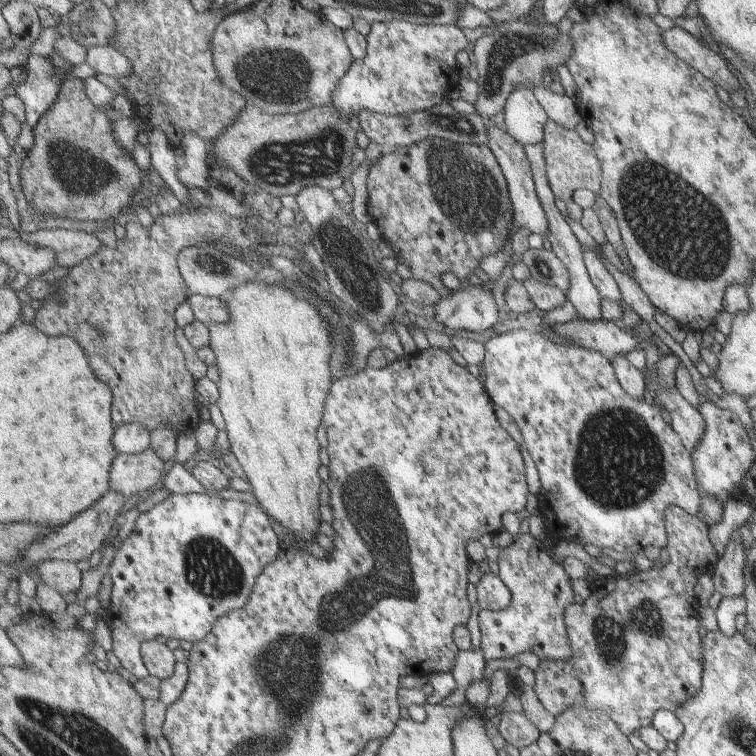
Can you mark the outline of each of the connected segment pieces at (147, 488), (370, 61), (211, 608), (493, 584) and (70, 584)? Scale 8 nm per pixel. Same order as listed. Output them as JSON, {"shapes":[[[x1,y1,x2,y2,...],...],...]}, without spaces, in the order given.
{"shapes":[[[149,446,138,455,121,453,110,474,110,490,126,499,135,494,144,496,153,490,157,480,163,479,167,468]],[[401,19,370,23,366,40,365,56,357,64,346,70,339,85,330,94,329,104,339,114,340,119,348,122,351,116,358,116,360,111,373,111,384,115,404,115,443,103,445,88,455,88,458,78,455,68,455,54,467,46,466,35,453,25,423,25]],[[170,493,151,509,139,513,134,528,121,542,108,566,113,591,103,619,110,629,113,652,121,665,139,680,149,675,140,655,140,646,145,640,173,636,185,642,201,641,219,617,245,604,258,574,273,562,278,550,284,548,293,549,275,537,271,518,267,518,259,506,233,498,218,499,206,493]],[[482,574,476,582,477,603,483,610,503,611,510,606,511,592,497,575]],[[47,559,39,564,38,570,38,576,42,581,38,584,50,586,61,594,76,593,81,588,81,570,75,566,75,563,64,561,63,559]]]}

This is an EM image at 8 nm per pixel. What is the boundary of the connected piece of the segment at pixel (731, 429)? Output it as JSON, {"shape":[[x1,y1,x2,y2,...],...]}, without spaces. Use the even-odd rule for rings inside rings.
{"shape":[[711,402,700,404,697,409,705,421,705,430,698,445,690,453,696,487,700,494,700,510,695,516,708,527,721,521,721,510,726,498,733,486,739,482,739,478,745,474,745,468,749,468,753,452,749,446,749,436,733,412,720,409]]}

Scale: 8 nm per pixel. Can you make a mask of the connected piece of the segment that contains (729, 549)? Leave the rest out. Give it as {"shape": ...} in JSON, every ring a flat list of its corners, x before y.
{"shape":[[739,527,729,534,724,553,716,562,710,578,714,590,723,597,741,595,744,590,743,565,746,550,741,543]]}

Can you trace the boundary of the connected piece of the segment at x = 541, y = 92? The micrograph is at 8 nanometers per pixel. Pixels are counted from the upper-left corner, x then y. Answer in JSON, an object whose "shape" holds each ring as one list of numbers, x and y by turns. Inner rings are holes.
{"shape":[[542,84,531,85,530,89,534,94,535,100,542,106,549,120,556,125,566,129,575,128,575,125,582,119,576,101,566,95,555,94]]}

